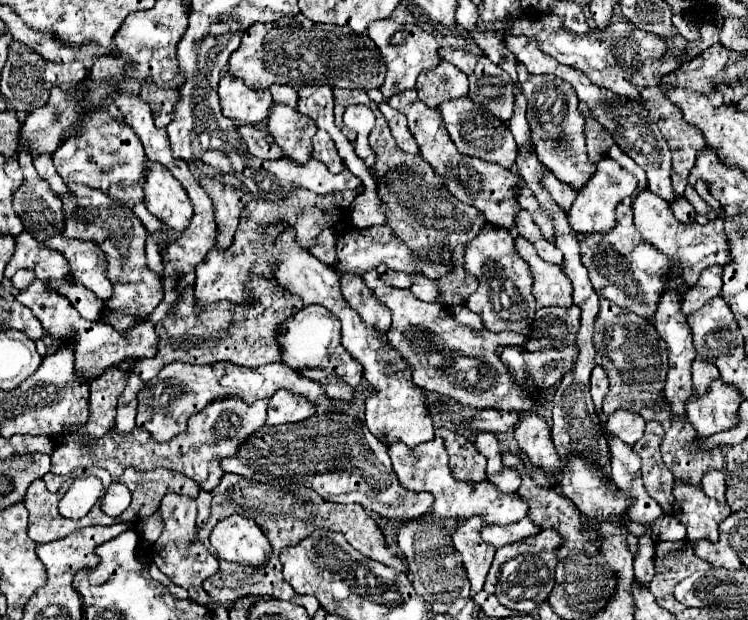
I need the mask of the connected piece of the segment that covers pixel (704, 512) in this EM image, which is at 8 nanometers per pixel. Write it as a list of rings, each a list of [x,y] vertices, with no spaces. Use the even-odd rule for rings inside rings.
[[[679,480],[673,486],[673,494],[673,514],[687,526],[687,540],[717,542],[717,528],[721,520],[731,514],[731,508],[717,500],[709,500],[701,486],[693,486]]]

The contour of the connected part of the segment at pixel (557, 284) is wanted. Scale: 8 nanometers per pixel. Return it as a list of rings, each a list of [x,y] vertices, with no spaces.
[[[517,236],[515,244],[517,244],[519,256],[531,266],[531,272],[535,278],[533,296],[539,302],[539,306],[549,306],[549,304],[565,306],[565,308],[571,306],[573,288],[571,288],[571,280],[567,278],[563,268],[539,258],[533,244],[529,240],[525,240],[523,236]]]

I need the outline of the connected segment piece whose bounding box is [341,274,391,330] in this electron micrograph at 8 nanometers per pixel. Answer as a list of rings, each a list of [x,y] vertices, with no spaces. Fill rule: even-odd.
[[[343,274],[341,290],[345,300],[359,312],[367,326],[387,330],[391,326],[391,310],[377,300],[377,296],[365,286],[361,276]]]

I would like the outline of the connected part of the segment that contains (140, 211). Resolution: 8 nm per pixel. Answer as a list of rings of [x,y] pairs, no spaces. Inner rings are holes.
[[[139,202],[139,204],[135,204],[133,206],[133,212],[137,214],[137,218],[143,222],[143,226],[149,230],[149,236],[153,236],[153,232],[157,232],[157,230],[161,230],[163,228],[163,224],[145,208],[145,204],[143,202]]]

